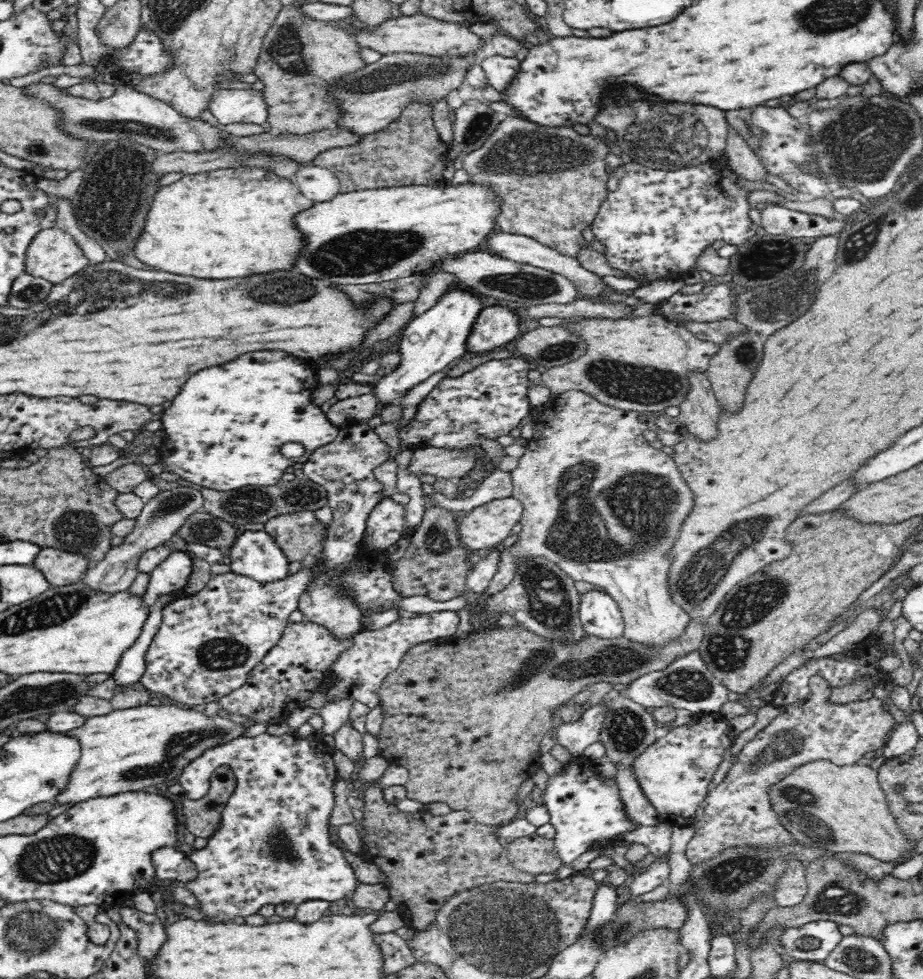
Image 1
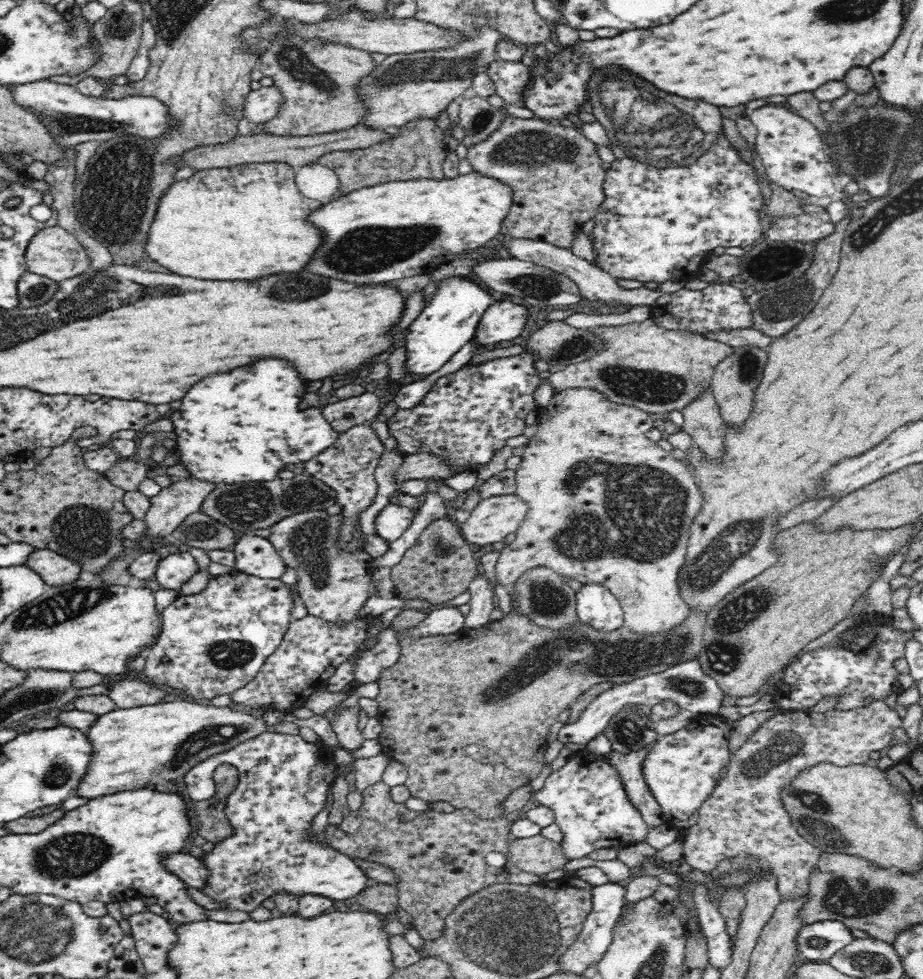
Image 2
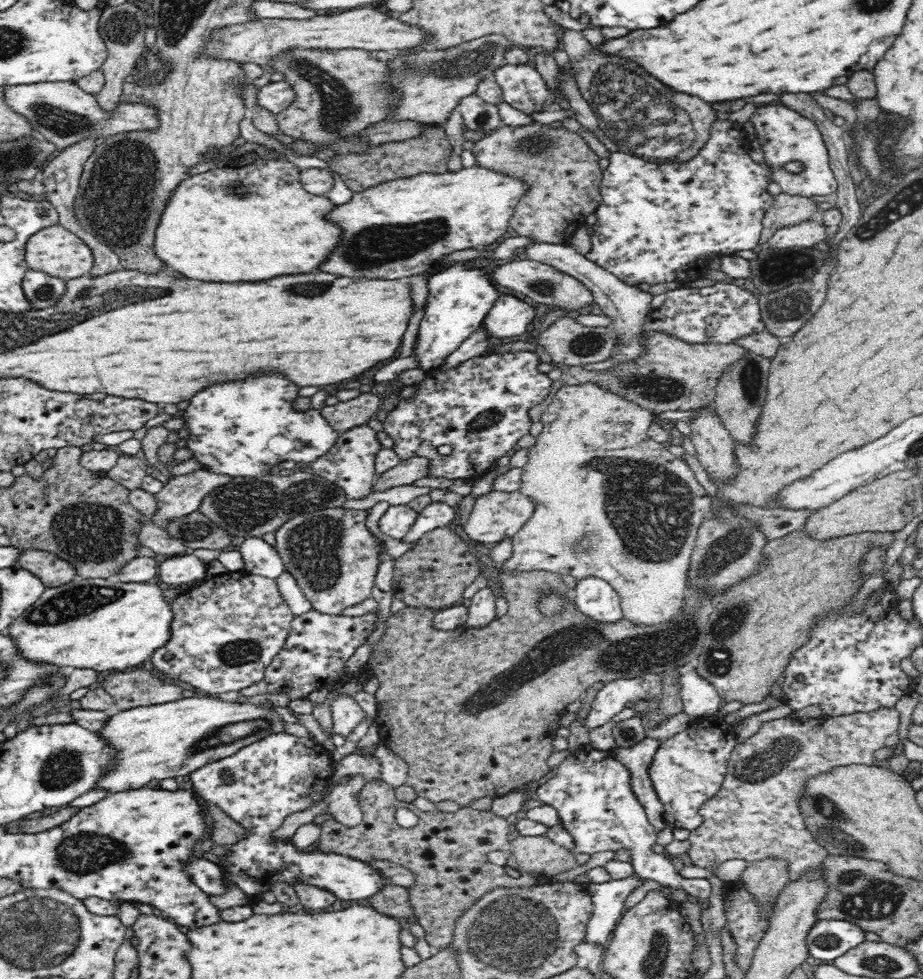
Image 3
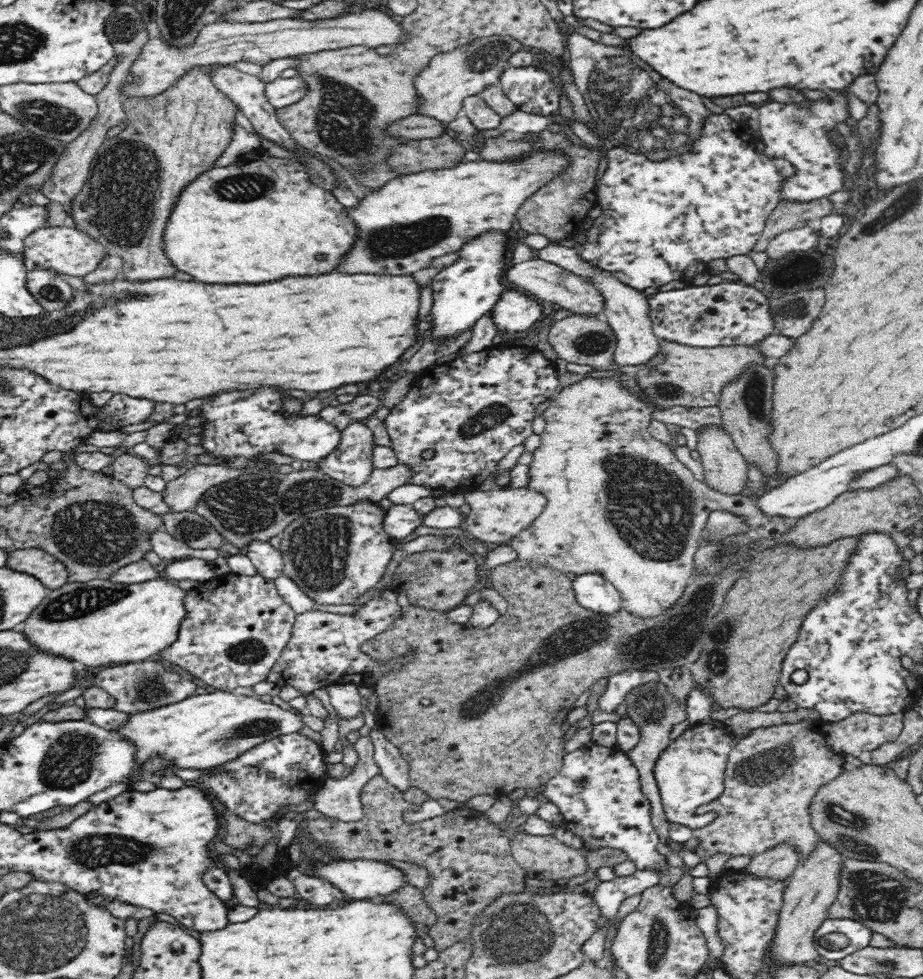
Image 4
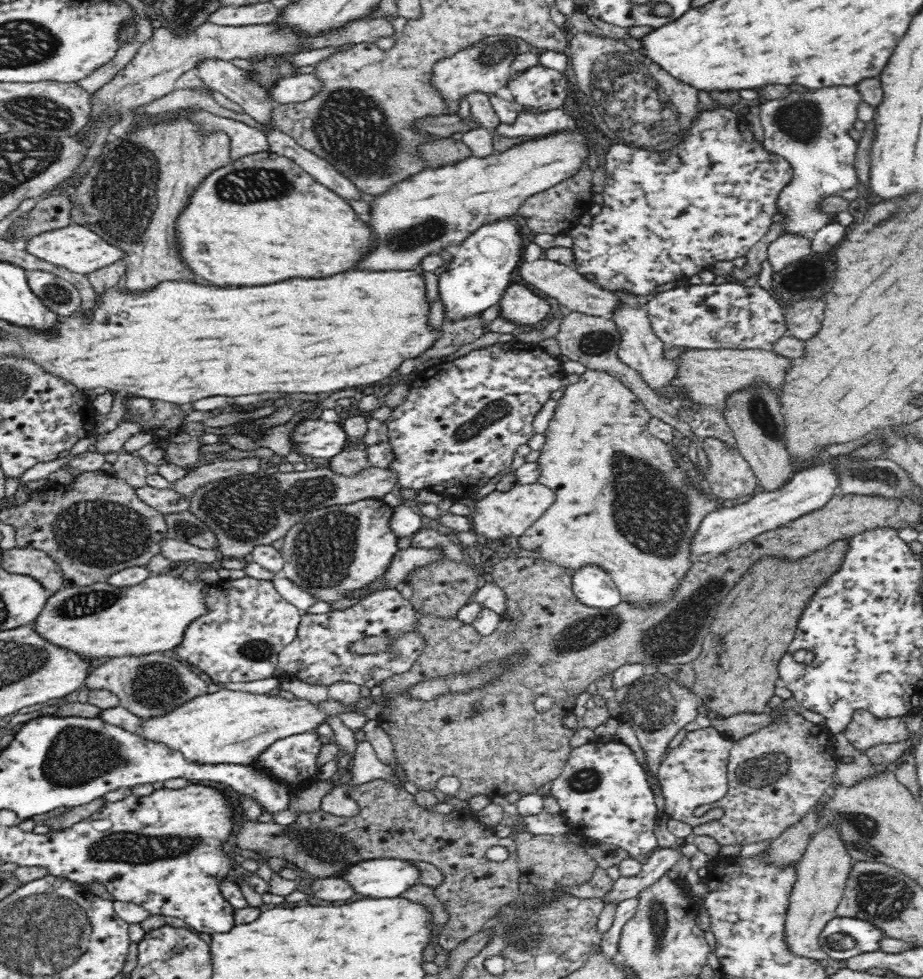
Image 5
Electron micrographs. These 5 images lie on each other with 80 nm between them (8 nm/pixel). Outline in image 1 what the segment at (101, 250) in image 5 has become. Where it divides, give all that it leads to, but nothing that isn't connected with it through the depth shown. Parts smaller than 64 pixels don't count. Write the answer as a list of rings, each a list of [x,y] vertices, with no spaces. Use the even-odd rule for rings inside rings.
[[[53,227],[40,231],[32,240],[27,249],[24,272],[56,284],[88,266],[88,258],[73,237]]]

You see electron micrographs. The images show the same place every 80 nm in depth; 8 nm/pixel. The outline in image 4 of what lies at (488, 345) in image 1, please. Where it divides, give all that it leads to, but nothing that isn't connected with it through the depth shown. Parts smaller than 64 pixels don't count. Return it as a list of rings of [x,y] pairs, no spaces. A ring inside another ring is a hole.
[[[513,288],[501,295],[500,301],[490,312],[490,319],[497,332],[505,332],[512,338],[527,331],[540,318],[540,314],[542,314],[541,304],[537,304]]]

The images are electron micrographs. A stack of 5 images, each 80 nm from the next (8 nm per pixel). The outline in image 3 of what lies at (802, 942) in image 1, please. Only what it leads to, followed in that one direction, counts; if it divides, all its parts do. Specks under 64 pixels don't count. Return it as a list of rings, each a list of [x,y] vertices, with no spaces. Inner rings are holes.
[[[819,920],[808,930],[808,956],[818,960],[834,960],[848,949],[864,942],[860,927],[842,920]]]

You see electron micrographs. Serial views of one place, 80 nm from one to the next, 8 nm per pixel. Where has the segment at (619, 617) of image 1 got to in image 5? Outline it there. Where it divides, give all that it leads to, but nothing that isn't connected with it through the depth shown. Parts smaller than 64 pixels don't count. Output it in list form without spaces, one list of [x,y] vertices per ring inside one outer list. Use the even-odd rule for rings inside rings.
[[[583,566],[571,577],[575,597],[586,606],[611,609],[622,602],[621,592],[614,581],[598,566]]]

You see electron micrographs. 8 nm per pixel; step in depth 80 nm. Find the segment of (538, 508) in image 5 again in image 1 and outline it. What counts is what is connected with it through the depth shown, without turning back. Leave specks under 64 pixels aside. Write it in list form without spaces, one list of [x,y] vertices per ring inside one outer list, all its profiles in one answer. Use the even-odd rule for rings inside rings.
[[[512,496],[478,506],[457,520],[460,544],[471,550],[499,548],[522,513],[522,504]]]

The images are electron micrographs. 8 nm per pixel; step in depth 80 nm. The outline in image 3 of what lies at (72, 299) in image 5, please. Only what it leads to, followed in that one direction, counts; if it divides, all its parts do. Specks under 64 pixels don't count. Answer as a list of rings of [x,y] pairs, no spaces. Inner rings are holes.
[[[29,269],[22,280],[22,289],[30,305],[42,310],[58,303],[65,292],[64,284],[64,279]]]

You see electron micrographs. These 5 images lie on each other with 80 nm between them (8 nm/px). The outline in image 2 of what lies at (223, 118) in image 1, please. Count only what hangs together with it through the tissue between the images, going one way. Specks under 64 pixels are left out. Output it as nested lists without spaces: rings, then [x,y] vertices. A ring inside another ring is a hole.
[[[260,87],[250,90],[240,106],[240,118],[246,119],[251,126],[264,124],[272,120],[278,112],[278,106],[282,102],[282,95],[278,87]]]

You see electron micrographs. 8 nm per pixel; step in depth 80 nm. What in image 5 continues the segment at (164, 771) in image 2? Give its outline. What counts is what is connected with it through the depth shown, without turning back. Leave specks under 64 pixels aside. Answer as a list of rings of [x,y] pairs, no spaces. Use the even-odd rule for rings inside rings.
[[[220,688],[214,693],[192,698],[186,705],[167,714],[141,719],[141,728],[135,734],[149,742],[164,744],[173,752],[182,753],[188,763],[248,766],[258,754],[282,738],[311,732],[318,724],[325,722],[326,716],[346,711],[345,706],[330,698],[317,708],[304,699],[292,701],[279,695]]]

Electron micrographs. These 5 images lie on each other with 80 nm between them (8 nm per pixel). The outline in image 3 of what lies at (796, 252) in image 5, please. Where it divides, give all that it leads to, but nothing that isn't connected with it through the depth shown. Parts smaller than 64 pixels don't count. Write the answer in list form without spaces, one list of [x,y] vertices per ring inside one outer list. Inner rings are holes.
[[[804,220],[791,226],[784,226],[774,232],[767,241],[770,247],[784,249],[791,247],[811,248],[827,238],[827,227],[816,221]]]

